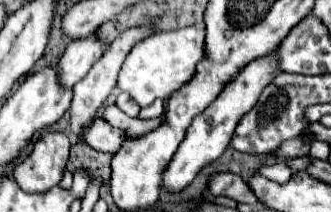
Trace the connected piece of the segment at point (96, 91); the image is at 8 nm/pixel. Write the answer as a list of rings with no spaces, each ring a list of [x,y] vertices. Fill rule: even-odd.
[[[131,26],[125,32],[121,32],[105,50],[105,54],[91,66],[91,70],[87,72],[87,76],[83,80],[79,80],[79,84],[73,86],[73,102],[71,102],[71,132],[79,138],[79,132],[91,124],[91,120],[97,116],[101,104],[107,100],[107,96],[113,92],[115,88],[115,80],[119,74],[119,68],[125,60],[125,56],[129,54],[129,50],[133,48],[133,44],[137,44],[139,40],[147,38],[149,34],[155,34],[157,28],[155,26]]]

